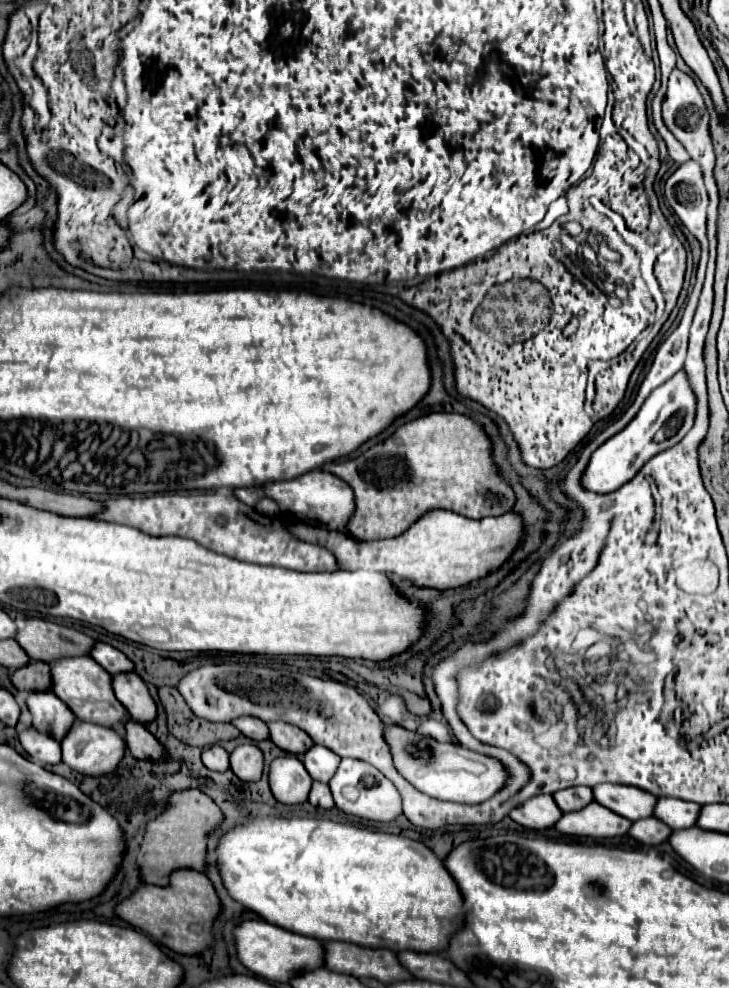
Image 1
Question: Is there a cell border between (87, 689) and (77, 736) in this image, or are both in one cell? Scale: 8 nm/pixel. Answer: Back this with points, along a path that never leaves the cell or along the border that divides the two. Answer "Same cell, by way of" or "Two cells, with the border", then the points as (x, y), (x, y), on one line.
Two cells, with the border (75, 718), (79, 718), (83, 721), (101, 724), (107, 727), (112, 727)

